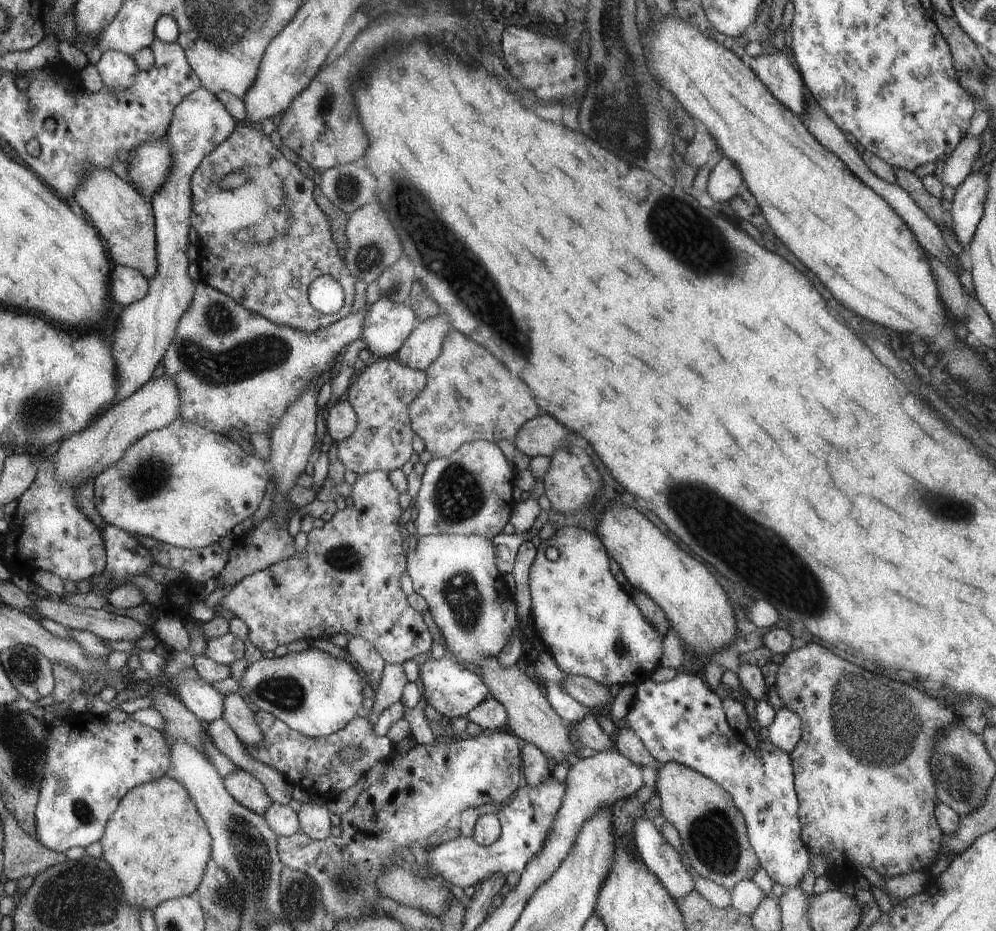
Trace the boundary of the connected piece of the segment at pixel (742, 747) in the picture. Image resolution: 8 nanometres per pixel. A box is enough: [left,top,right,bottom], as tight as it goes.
[622,673,811,887]

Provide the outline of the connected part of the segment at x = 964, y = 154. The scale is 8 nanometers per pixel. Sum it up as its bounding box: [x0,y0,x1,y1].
[938,136,980,188]

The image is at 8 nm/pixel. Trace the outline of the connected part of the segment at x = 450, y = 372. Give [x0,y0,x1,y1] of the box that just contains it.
[409,328,542,458]

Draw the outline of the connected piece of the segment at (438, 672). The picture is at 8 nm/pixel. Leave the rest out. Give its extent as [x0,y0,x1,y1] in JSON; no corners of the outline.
[418,652,491,719]

